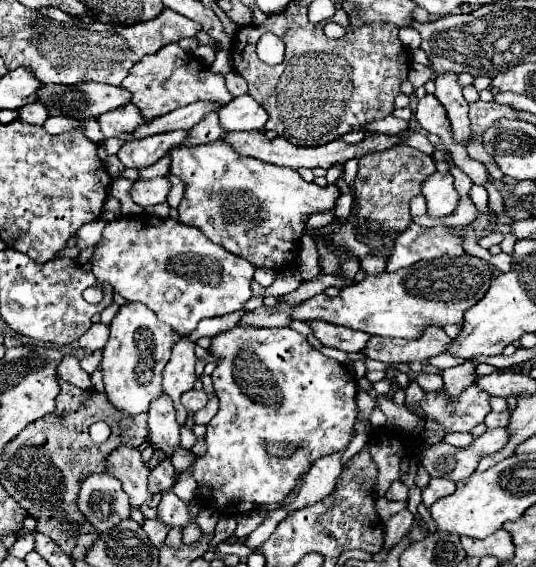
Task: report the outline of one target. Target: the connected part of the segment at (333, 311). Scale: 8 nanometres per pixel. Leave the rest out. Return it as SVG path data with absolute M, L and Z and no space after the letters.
M462 255L458 261L450 261L448 257L440 257L438 261L420 261L418 265L400 269L398 273L368 275L360 283L340 289L336 297L320 293L302 303L294 311L294 319L326 321L380 337L416 339L422 335L426 325L462 325L464 311L484 297L490 279L490 273L486 273L486 261L472 255Z

